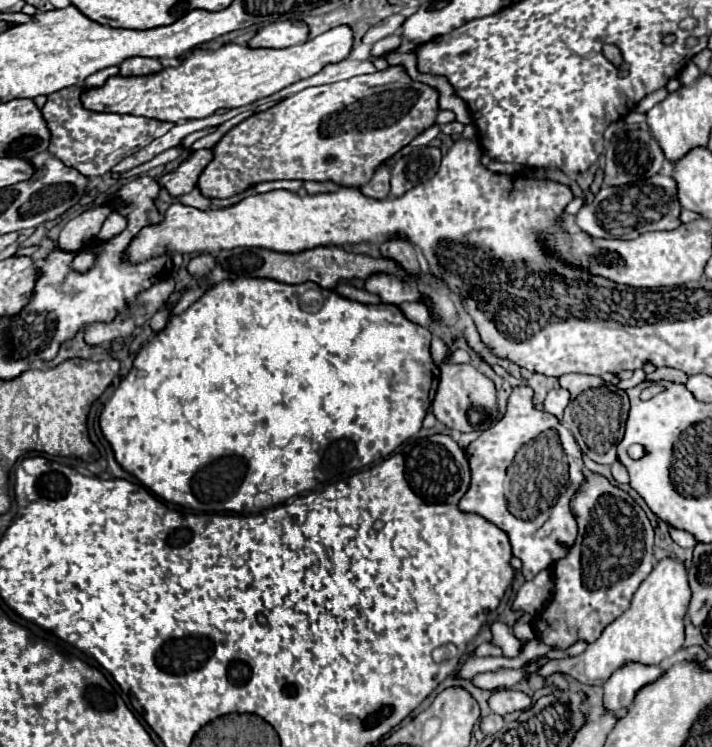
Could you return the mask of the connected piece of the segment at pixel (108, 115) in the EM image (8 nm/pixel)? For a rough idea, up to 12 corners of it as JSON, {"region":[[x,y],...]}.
{"region":[[84,88],[40,108],[50,154],[86,176],[110,172],[174,124],[90,112]]}

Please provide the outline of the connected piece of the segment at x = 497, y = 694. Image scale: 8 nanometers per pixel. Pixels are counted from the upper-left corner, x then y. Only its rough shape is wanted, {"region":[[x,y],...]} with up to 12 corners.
{"region":[[494,690],[488,706],[504,716],[526,710],[532,698],[518,690]]}

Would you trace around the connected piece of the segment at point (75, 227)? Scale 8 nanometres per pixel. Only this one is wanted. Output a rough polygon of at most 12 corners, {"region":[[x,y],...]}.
{"region":[[112,204],[68,220],[60,250],[78,252],[98,238]]}

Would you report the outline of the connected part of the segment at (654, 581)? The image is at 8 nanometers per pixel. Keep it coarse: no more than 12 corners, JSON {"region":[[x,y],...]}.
{"region":[[664,558],[632,606],[586,652],[550,660],[606,682],[628,662],[660,664],[684,644],[690,586],[684,564]]}

